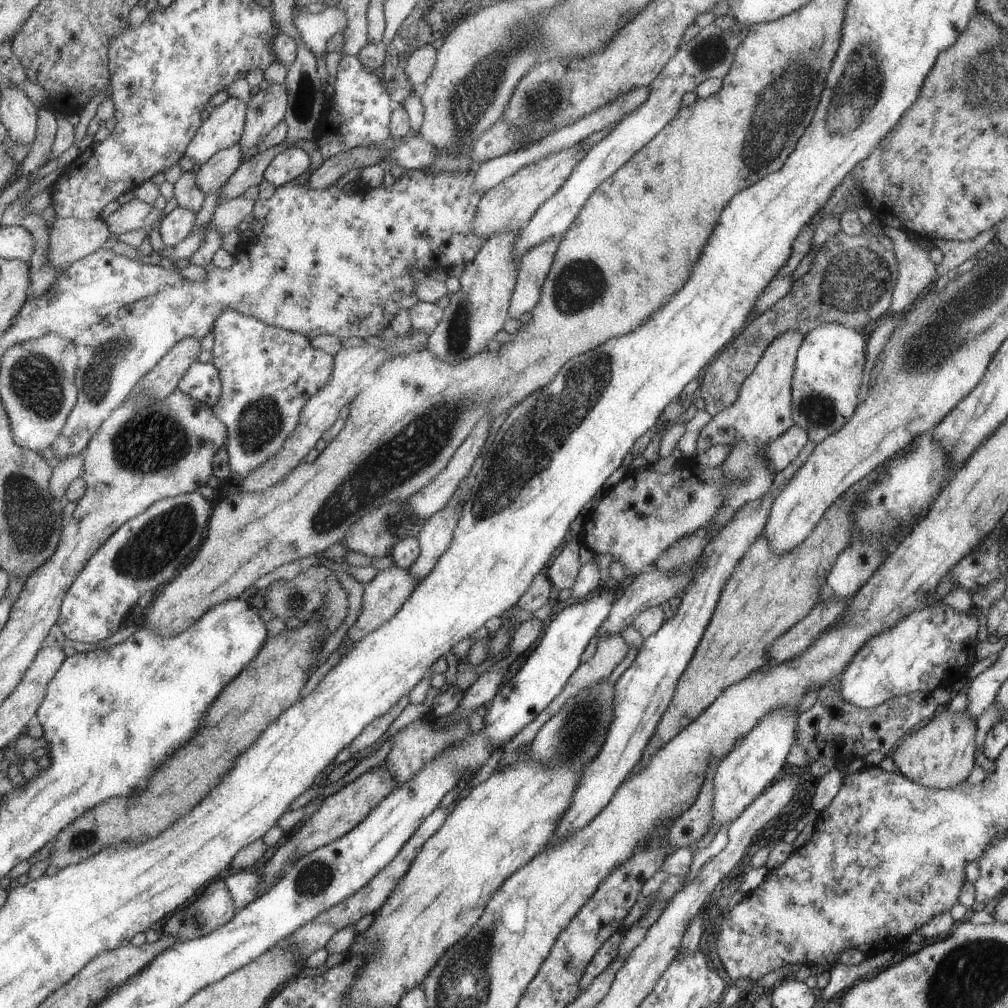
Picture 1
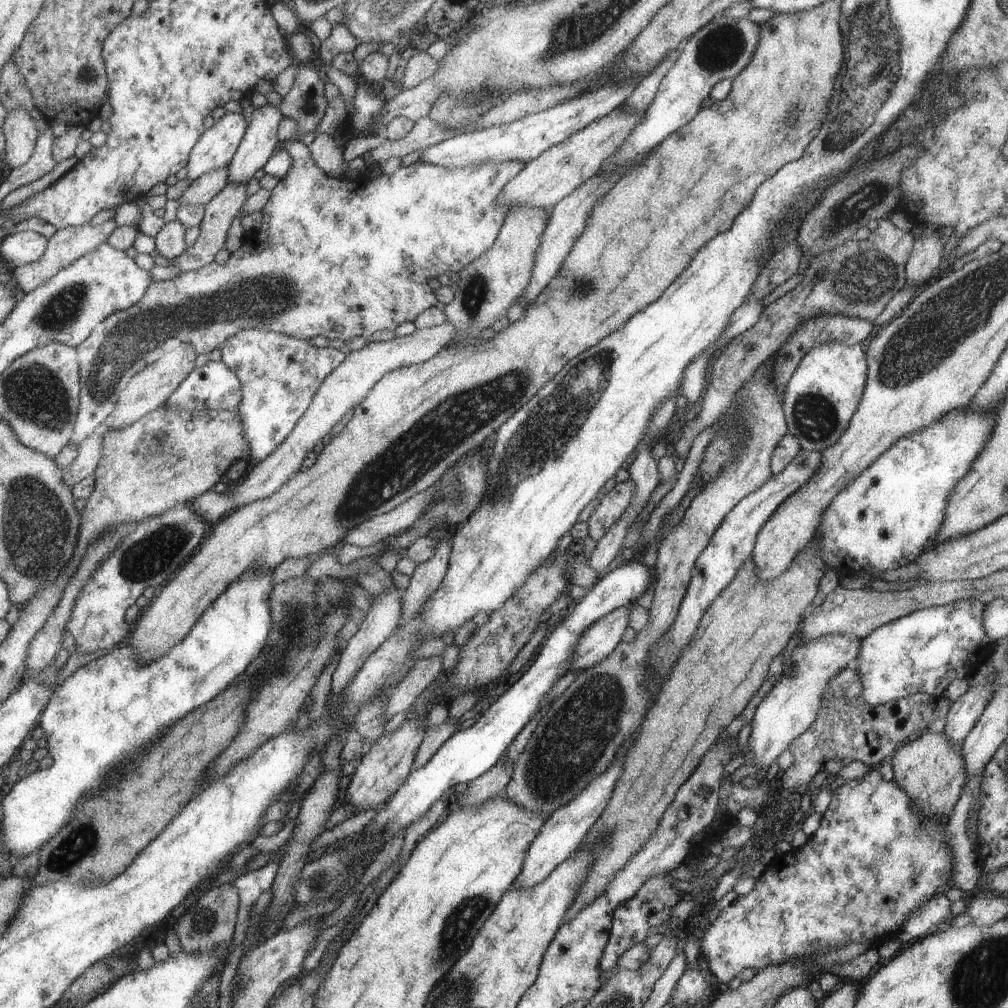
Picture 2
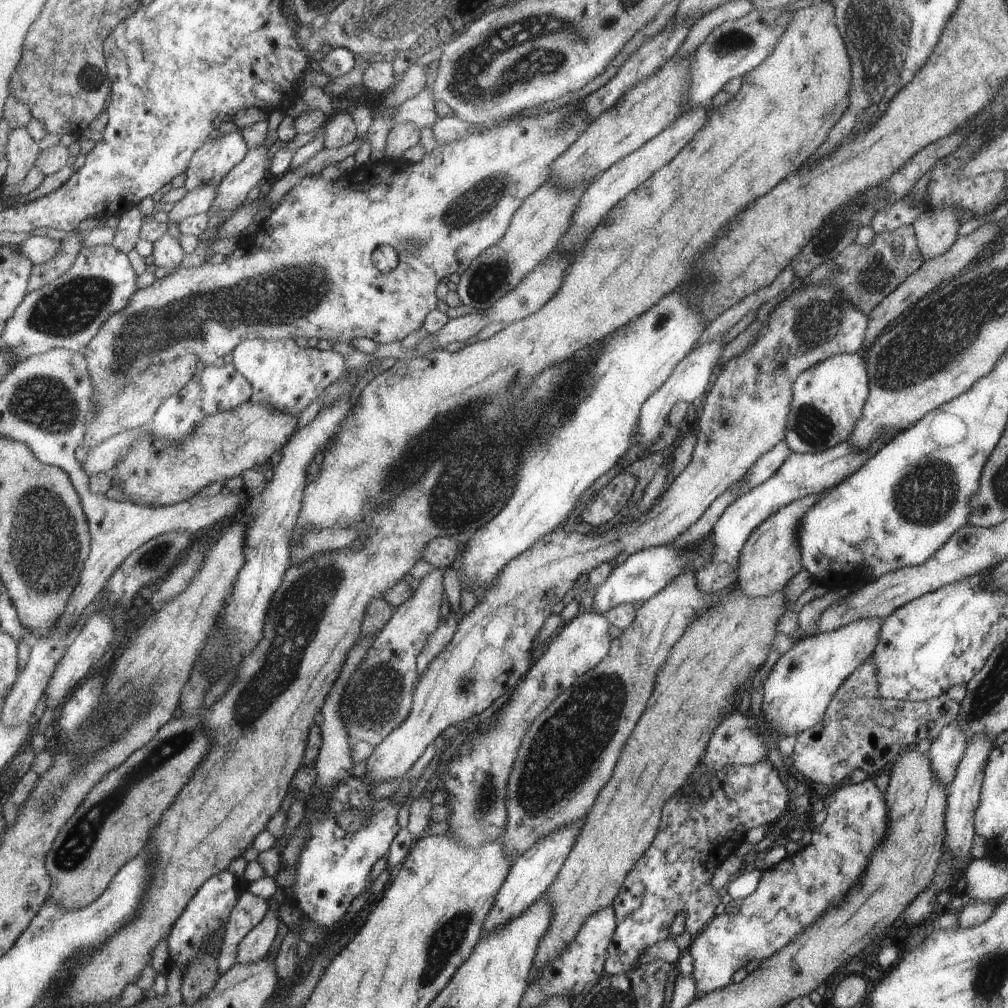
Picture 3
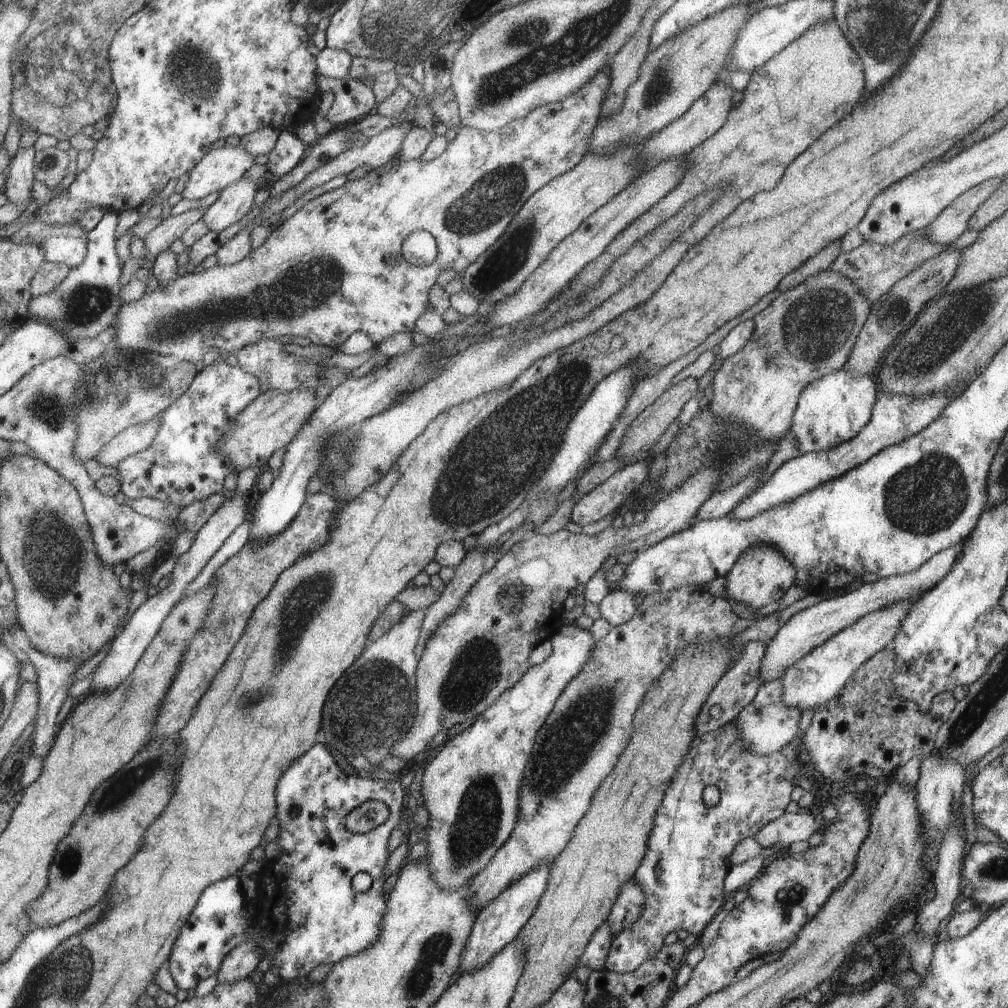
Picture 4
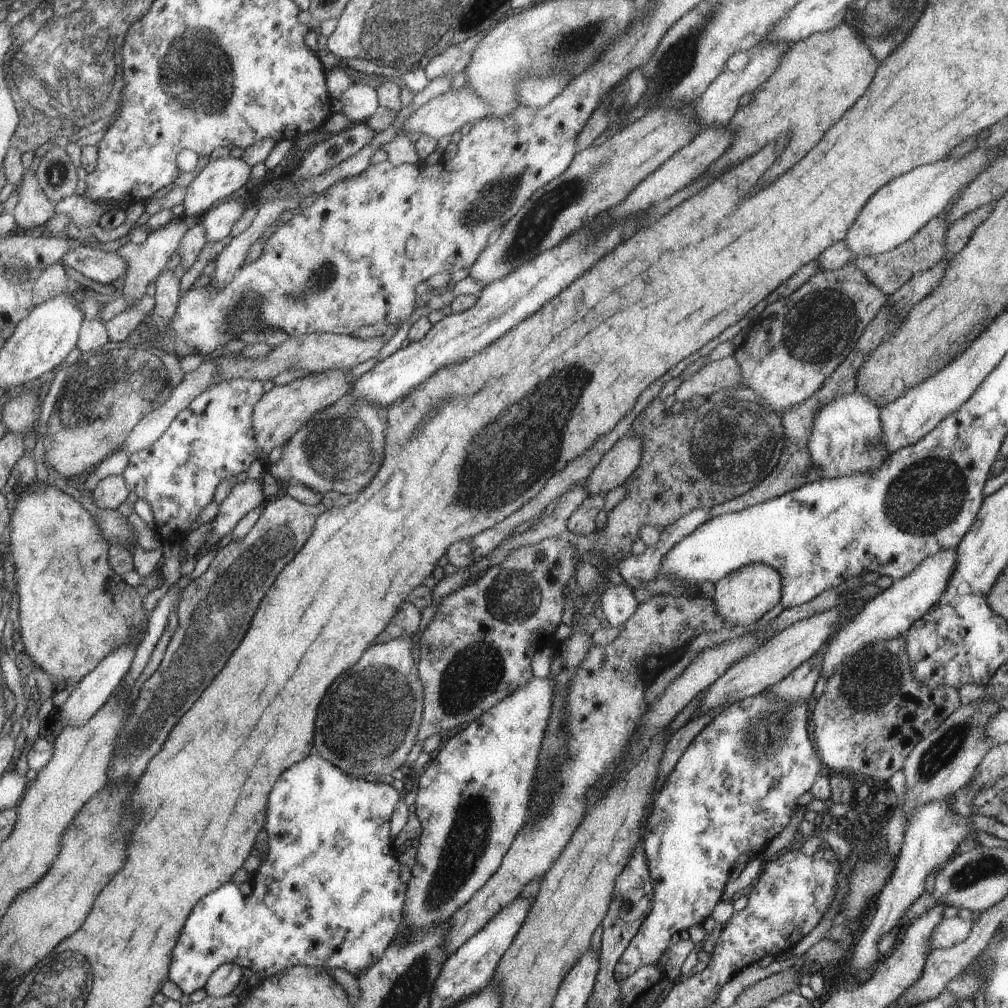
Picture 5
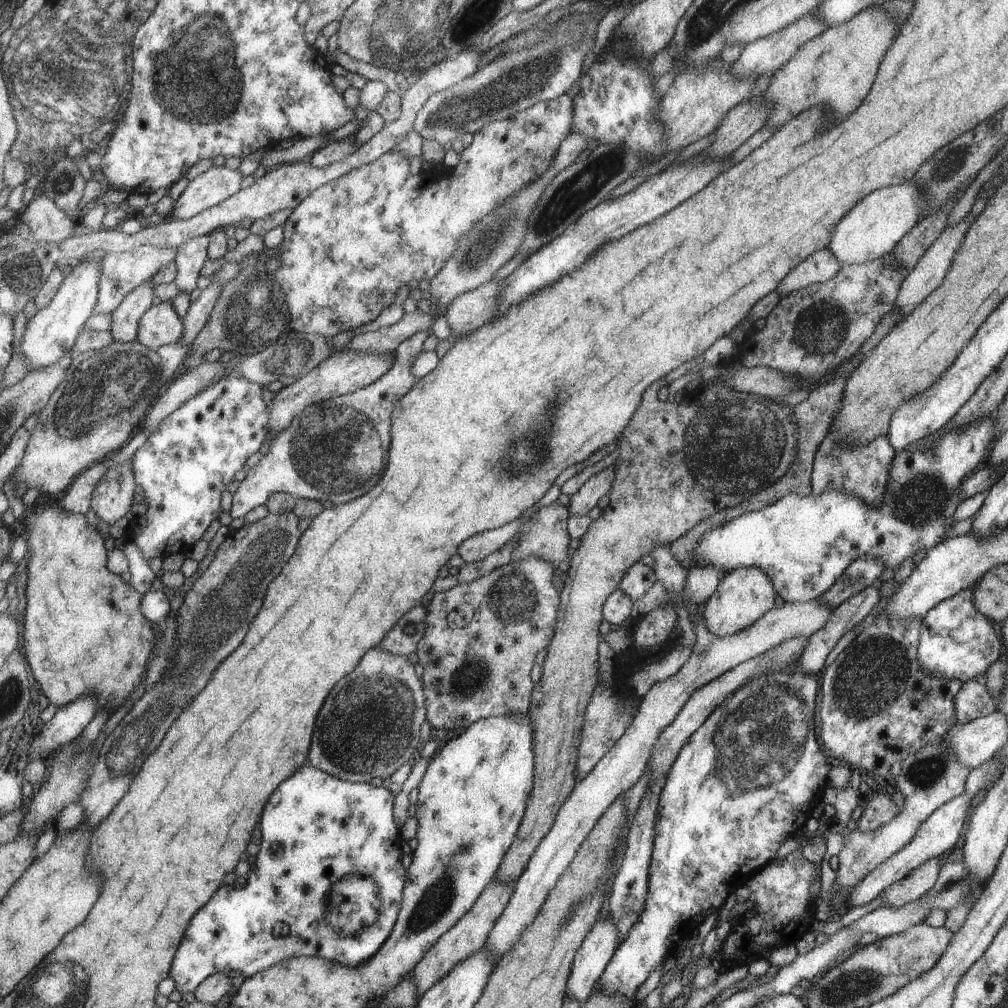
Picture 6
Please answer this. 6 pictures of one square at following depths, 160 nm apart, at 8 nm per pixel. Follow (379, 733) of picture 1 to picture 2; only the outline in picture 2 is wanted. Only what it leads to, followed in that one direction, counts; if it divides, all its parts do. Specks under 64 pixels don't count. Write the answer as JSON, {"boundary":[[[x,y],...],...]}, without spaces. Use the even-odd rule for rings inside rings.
{"boundary":[[[443,656],[418,659],[404,675],[404,678],[390,692],[387,706],[385,707],[385,719],[390,720],[398,712],[406,713],[420,693],[432,682],[442,676]]]}

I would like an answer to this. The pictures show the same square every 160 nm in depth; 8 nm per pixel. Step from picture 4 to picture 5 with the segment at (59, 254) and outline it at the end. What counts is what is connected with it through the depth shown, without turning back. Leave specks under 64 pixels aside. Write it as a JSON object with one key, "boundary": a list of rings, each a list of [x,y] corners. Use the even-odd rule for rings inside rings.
{"boundary":[[[82,244],[68,251],[60,262],[64,266],[71,266],[90,280],[117,288],[120,288],[128,272],[128,263],[123,256],[116,252],[101,251],[91,245]]]}

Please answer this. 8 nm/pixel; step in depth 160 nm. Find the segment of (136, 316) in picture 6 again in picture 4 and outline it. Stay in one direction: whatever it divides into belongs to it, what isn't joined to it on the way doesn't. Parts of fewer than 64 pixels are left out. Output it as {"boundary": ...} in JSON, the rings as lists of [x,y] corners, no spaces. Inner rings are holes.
{"boundary":[[[204,208],[192,209],[178,214],[178,216],[170,216],[168,219],[162,220],[149,235],[143,238],[143,242],[146,244],[146,252],[148,252],[145,258],[153,262],[158,256],[158,252],[171,248],[172,243],[181,238],[182,234],[194,222],[202,219],[204,211]]]}

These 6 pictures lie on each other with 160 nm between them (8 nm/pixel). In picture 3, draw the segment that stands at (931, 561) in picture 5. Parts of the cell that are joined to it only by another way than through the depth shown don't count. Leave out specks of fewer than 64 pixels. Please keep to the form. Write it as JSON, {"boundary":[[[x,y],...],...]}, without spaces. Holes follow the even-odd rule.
{"boundary":[[[880,618],[861,619],[839,630],[802,637],[780,657],[764,682],[762,714],[769,728],[774,728],[780,736],[789,737],[820,723],[848,676],[871,659],[880,628],[883,628],[882,622]]]}

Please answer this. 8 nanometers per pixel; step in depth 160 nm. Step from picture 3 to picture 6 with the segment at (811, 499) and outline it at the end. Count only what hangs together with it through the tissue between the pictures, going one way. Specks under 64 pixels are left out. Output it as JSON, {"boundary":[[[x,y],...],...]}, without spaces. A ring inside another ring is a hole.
{"boundary":[[[738,567],[730,571],[704,603],[703,619],[707,629],[717,637],[725,637],[751,627],[774,606],[776,594],[767,573],[758,567]]]}

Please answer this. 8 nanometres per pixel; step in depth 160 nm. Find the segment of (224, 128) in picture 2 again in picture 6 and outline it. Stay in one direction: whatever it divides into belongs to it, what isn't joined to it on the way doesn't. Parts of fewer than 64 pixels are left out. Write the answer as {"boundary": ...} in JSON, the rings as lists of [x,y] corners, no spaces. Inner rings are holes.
{"boundary":[[[211,167],[190,181],[173,202],[170,219],[188,220],[207,208],[214,207],[240,190],[243,174],[227,167]]]}

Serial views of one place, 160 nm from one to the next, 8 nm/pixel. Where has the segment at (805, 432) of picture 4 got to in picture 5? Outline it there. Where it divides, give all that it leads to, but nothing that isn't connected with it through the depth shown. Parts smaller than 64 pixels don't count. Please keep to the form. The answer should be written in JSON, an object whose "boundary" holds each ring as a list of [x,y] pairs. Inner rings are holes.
{"boundary":[[[850,393],[824,405],[814,419],[808,441],[818,479],[849,477],[855,472],[871,473],[882,467],[890,456],[883,443],[882,428],[877,404],[863,393]]]}

